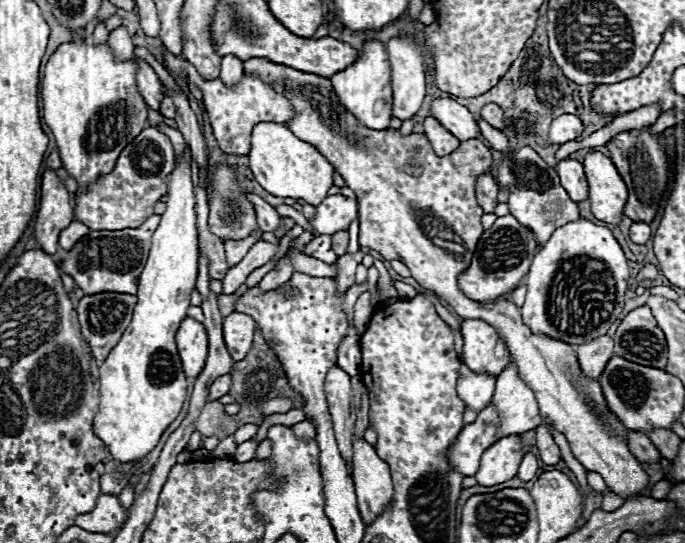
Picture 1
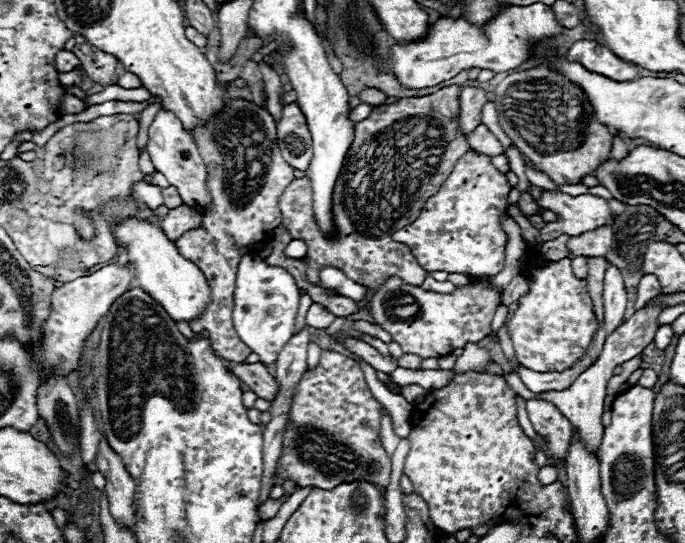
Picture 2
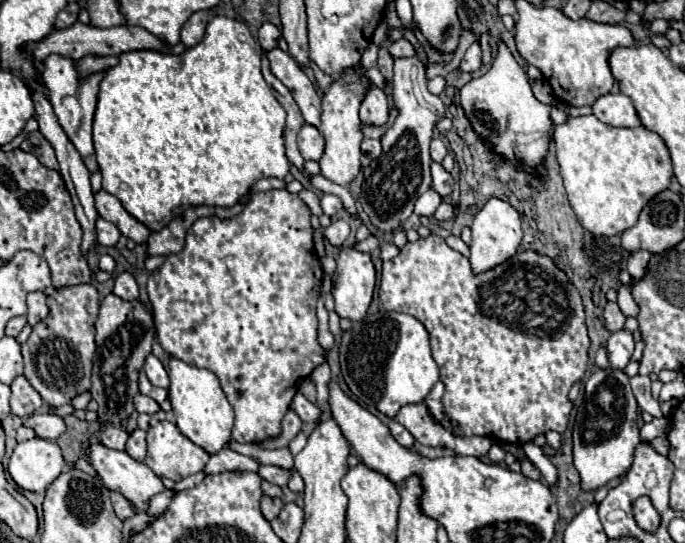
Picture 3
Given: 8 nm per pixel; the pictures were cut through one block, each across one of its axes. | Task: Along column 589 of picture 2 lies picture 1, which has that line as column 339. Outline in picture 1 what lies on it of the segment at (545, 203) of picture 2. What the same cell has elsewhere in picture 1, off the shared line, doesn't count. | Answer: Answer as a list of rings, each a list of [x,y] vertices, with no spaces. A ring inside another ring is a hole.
[[[342,194],[324,198],[320,206],[316,206],[318,214],[310,220],[312,228],[320,234],[336,234],[340,230],[348,230],[352,220],[358,216],[358,202],[354,198],[346,198]]]

